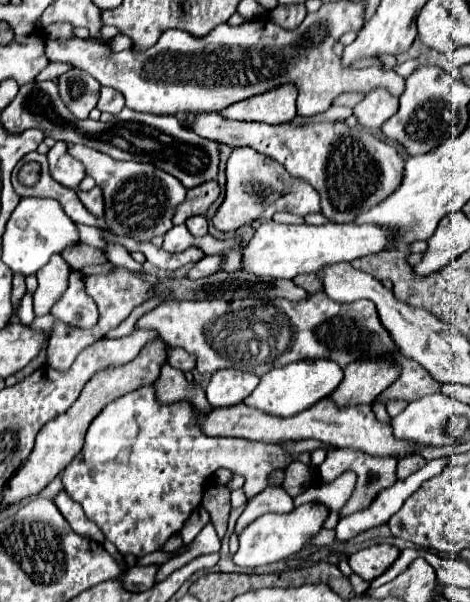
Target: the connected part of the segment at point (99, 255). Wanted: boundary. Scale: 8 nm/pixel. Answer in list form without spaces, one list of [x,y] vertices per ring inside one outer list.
[[[78,245],[76,249],[66,249],[66,253],[62,251],[62,255],[64,255],[66,261],[70,261],[68,265],[74,271],[80,271],[86,265],[100,265],[100,263],[108,261],[102,251],[98,251],[94,247],[88,247],[88,245]]]

